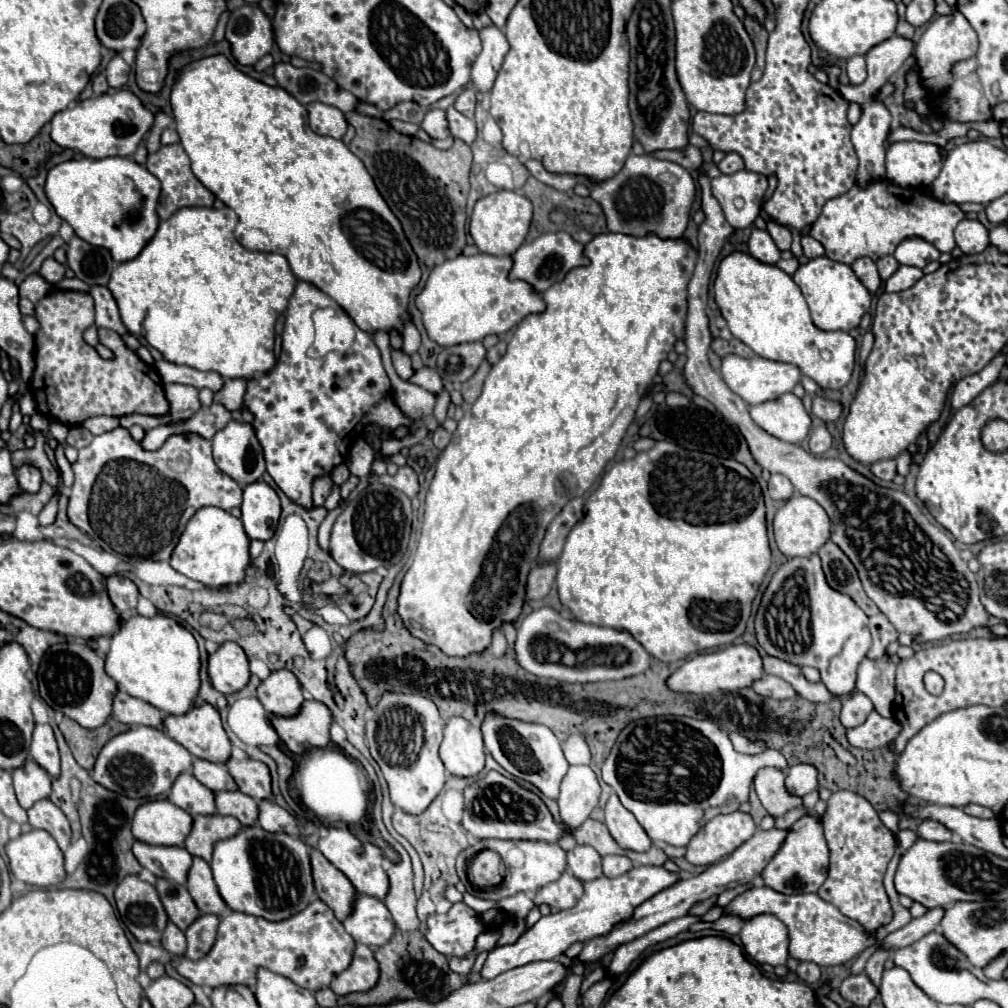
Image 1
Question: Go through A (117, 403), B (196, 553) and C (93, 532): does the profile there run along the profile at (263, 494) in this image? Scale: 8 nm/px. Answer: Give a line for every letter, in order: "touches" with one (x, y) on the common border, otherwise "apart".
A: apart
B: touches (244, 530)
C: touches (242, 497)

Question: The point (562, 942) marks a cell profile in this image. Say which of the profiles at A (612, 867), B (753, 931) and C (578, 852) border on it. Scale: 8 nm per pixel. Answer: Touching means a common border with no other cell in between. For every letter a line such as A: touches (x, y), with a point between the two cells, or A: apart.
A: touches (619, 875)
B: apart
C: touches (593, 879)

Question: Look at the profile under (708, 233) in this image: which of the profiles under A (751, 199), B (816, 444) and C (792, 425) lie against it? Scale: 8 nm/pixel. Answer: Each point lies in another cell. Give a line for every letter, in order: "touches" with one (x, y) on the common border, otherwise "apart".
A: touches (720, 205)
B: touches (814, 454)
C: touches (765, 430)

